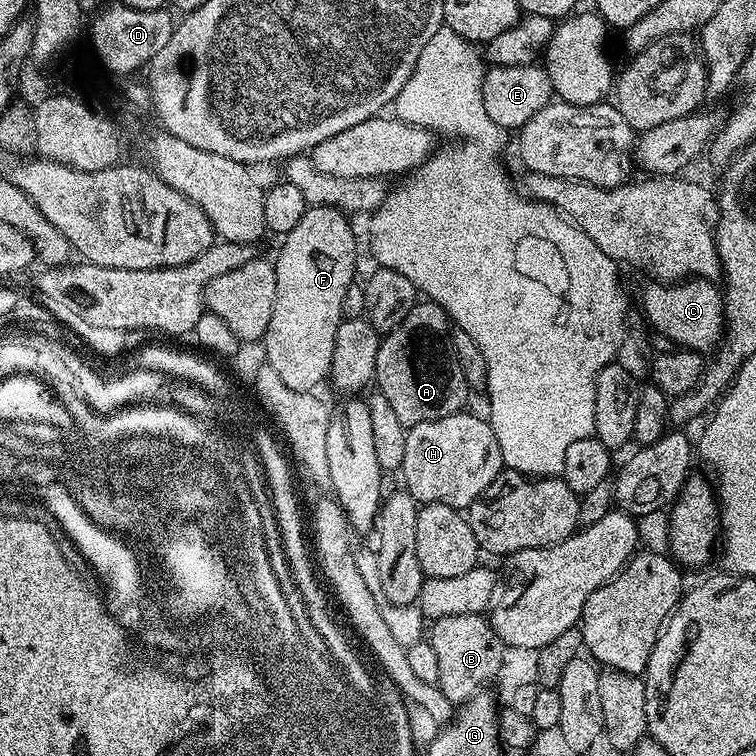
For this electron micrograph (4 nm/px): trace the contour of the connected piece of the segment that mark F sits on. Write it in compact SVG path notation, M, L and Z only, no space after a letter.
M325 204L310 206L302 214L294 230L283 233L280 253L274 256L276 265L276 289L274 290L274 314L270 314L270 328L262 341L267 367L278 373L278 378L290 386L290 390L312 392L323 380L329 379L332 359L336 349L336 335L340 321L345 319L346 290L356 276L356 232L347 215L338 208Z

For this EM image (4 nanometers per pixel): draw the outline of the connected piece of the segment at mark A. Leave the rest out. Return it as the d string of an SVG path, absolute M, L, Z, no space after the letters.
M425 299L418 302L406 314L406 318L397 326L394 331L387 333L381 339L378 358L376 359L376 374L374 377L375 387L390 402L394 409L394 414L398 422L404 424L405 429L413 428L418 422L430 422L434 418L446 418L450 414L461 411L470 395L470 389L462 370L458 366L455 355L448 356L424 356L427 352L432 352L436 348L436 336L440 336L449 331L450 321L448 313L442 305L434 300Z

